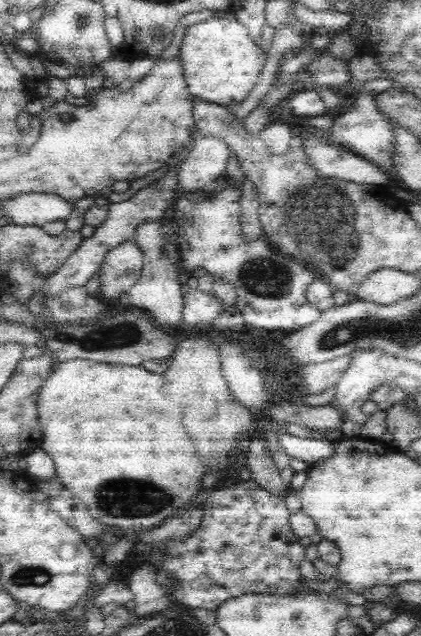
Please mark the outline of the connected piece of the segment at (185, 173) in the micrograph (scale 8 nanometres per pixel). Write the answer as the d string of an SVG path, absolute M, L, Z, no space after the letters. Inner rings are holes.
M214 136L198 137L182 162L178 178L180 192L208 189L220 176L227 177L230 147Z

